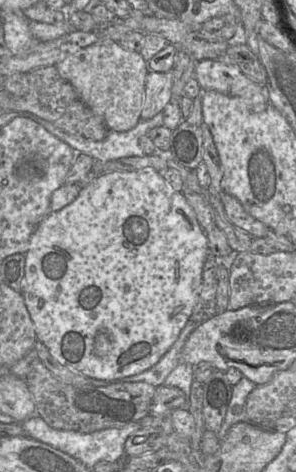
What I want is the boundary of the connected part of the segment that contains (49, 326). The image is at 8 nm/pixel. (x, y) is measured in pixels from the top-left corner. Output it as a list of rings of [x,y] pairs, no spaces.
[[[141,169],[135,171],[117,171],[108,174],[100,174],[91,184],[81,189],[79,195],[71,204],[67,205],[66,207],[64,207],[59,211],[48,213],[47,216],[36,227],[36,229],[34,230],[31,236],[30,246],[25,254],[26,256],[25,275],[22,279],[20,292],[24,297],[27,309],[33,321],[36,332],[36,339],[42,342],[47,347],[50,354],[60,364],[68,368],[71,368],[73,370],[76,370],[88,377],[112,382],[128,376],[139,374],[154,366],[163,357],[163,355],[171,348],[171,346],[178,339],[182,329],[184,328],[188,320],[190,320],[190,315],[195,306],[198,293],[201,288],[203,264],[208,253],[209,252],[208,252],[205,232],[200,227],[195,217],[195,214],[191,206],[189,205],[185,195],[183,194],[183,192],[175,191],[162,177],[160,172],[154,169]]]

